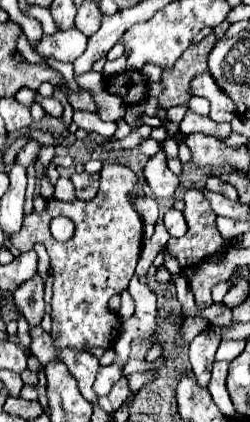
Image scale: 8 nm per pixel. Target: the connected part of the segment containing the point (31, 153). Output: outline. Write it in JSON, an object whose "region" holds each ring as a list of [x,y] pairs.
{"region":[[[28,141],[28,143],[22,147],[22,151],[18,153],[18,157],[16,157],[16,163],[20,163],[20,165],[28,167],[30,163],[34,163],[34,161],[36,161],[40,147],[42,147],[42,145],[40,145],[38,141]]]}

